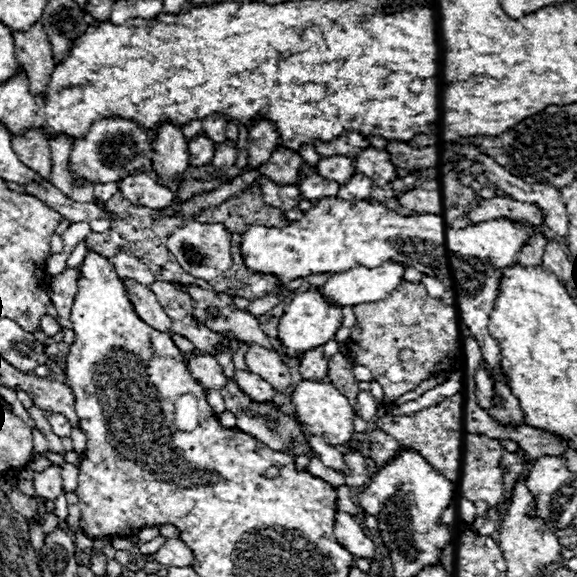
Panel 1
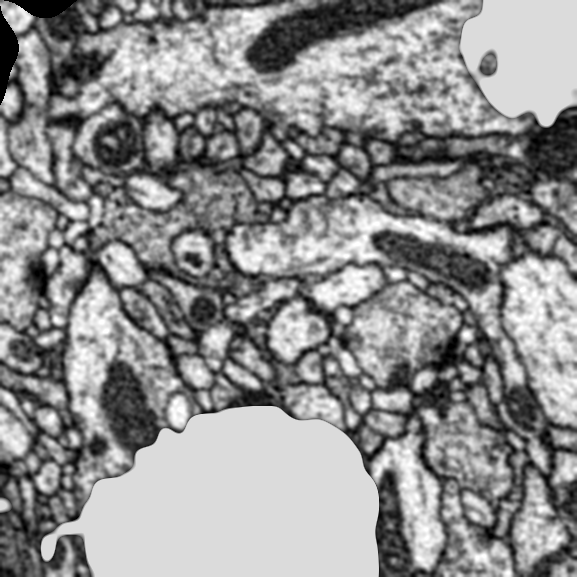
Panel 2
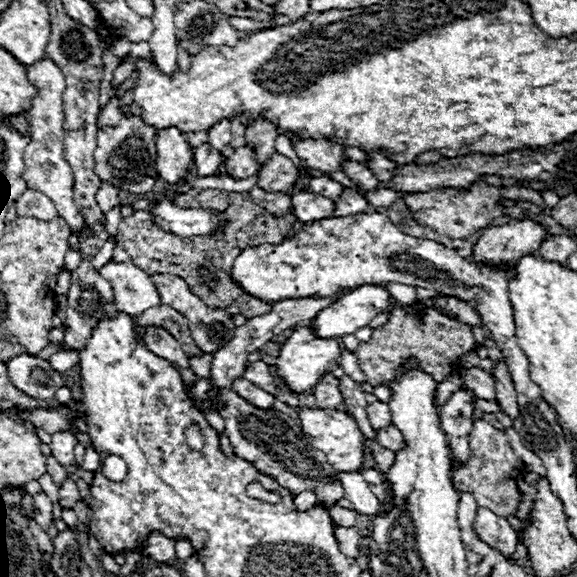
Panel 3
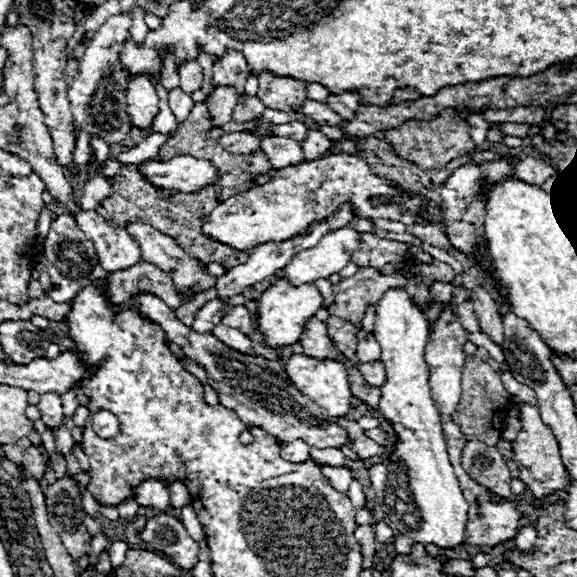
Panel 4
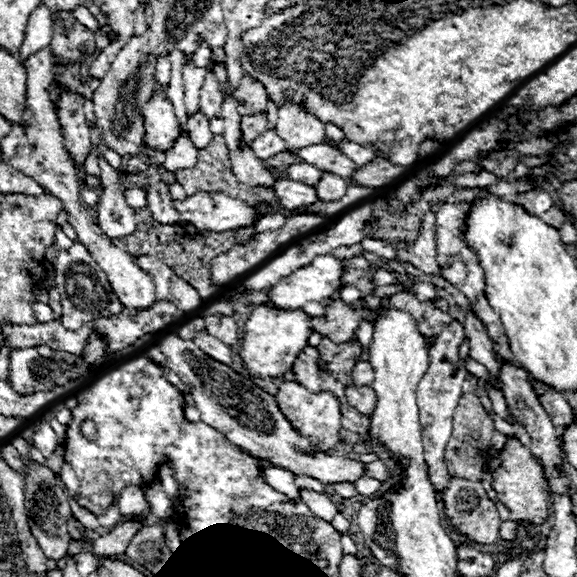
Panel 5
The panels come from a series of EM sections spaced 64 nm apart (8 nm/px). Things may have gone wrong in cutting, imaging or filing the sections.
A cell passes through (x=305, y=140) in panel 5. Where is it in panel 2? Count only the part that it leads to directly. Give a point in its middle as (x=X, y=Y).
(x=329, y=140)

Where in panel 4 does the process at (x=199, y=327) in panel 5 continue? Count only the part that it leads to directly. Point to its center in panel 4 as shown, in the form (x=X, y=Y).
(x=208, y=316)

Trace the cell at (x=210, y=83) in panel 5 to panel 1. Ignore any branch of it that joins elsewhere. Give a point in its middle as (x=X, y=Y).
(x=214, y=127)

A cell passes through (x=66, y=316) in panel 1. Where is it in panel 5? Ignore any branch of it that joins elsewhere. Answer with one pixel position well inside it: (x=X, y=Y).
(x=86, y=293)

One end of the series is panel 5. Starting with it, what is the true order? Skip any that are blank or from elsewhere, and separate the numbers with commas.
5, 4, 3, 2, 1

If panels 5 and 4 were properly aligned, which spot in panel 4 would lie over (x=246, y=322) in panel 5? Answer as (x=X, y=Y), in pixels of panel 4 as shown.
(x=255, y=304)

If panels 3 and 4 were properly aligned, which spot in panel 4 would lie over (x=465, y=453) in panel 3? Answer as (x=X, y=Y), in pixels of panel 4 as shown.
(x=454, y=389)

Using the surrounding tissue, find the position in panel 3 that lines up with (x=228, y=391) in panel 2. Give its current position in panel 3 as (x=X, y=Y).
(x=244, y=414)

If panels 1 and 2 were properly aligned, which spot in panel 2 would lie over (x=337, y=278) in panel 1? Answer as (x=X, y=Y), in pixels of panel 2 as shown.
(x=331, y=278)

